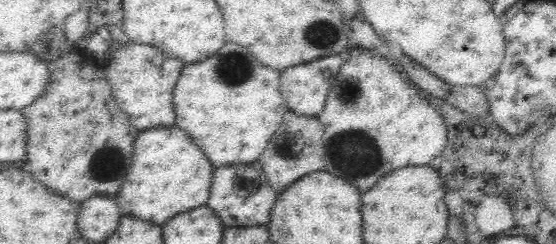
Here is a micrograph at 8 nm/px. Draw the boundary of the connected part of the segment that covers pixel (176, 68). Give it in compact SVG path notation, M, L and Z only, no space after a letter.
M126 44L114 52L106 76L112 88L112 96L122 112L126 112L138 130L150 130L160 126L174 126L172 90L182 70L182 62L174 56L164 56L158 48L144 44Z

